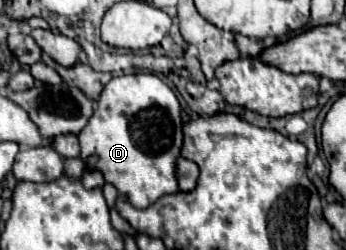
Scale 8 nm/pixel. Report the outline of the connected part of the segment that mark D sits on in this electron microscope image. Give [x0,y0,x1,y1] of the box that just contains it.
[79,73,183,209]

